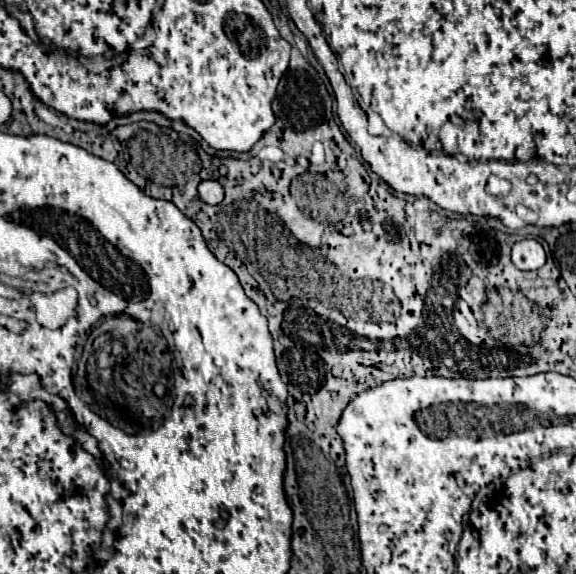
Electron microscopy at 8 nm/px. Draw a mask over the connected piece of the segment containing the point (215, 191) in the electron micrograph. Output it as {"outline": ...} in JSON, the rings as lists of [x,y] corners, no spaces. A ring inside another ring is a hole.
{"outline":[[[215,180],[201,181],[198,186],[198,192],[201,199],[210,205],[217,205],[222,202],[224,198],[224,190],[221,184],[217,184]]]}

